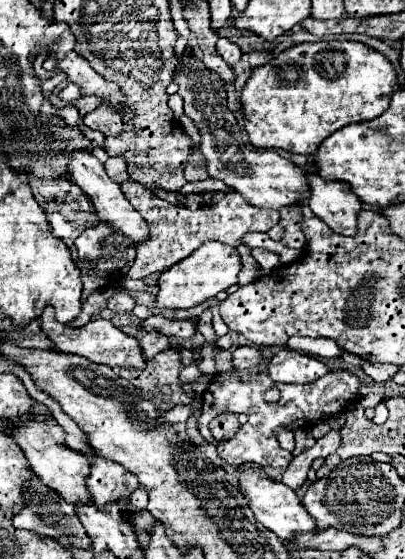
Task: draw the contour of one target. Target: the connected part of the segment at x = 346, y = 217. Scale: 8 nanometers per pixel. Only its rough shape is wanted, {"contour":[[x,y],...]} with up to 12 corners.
{"contour":[[306,173],[302,201],[332,231],[354,235],[362,201],[344,181]]}

